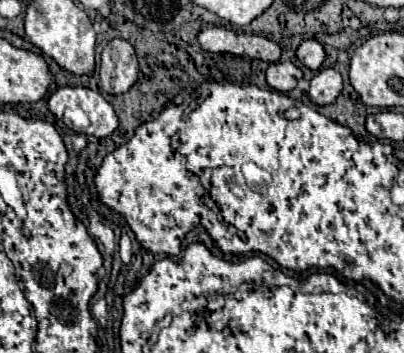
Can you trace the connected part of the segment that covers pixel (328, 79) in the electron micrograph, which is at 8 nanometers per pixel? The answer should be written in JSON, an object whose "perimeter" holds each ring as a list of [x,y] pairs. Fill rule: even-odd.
{"perimeter":[[[320,68],[310,80],[308,96],[314,104],[332,104],[342,92],[342,76],[334,68]]]}

